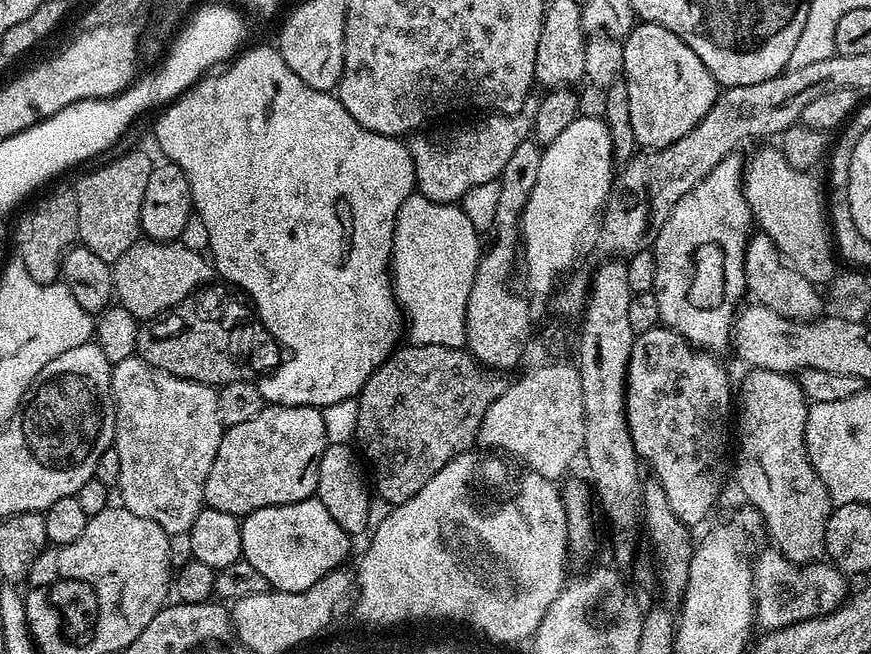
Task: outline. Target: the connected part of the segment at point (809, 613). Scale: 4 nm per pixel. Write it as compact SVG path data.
M769 550L755 557L752 569L752 596L756 600L754 617L761 629L771 630L796 624L800 620L809 620L815 616L824 616L839 608L849 595L849 581L843 572L833 568L831 563L798 565L790 562L781 552Z

